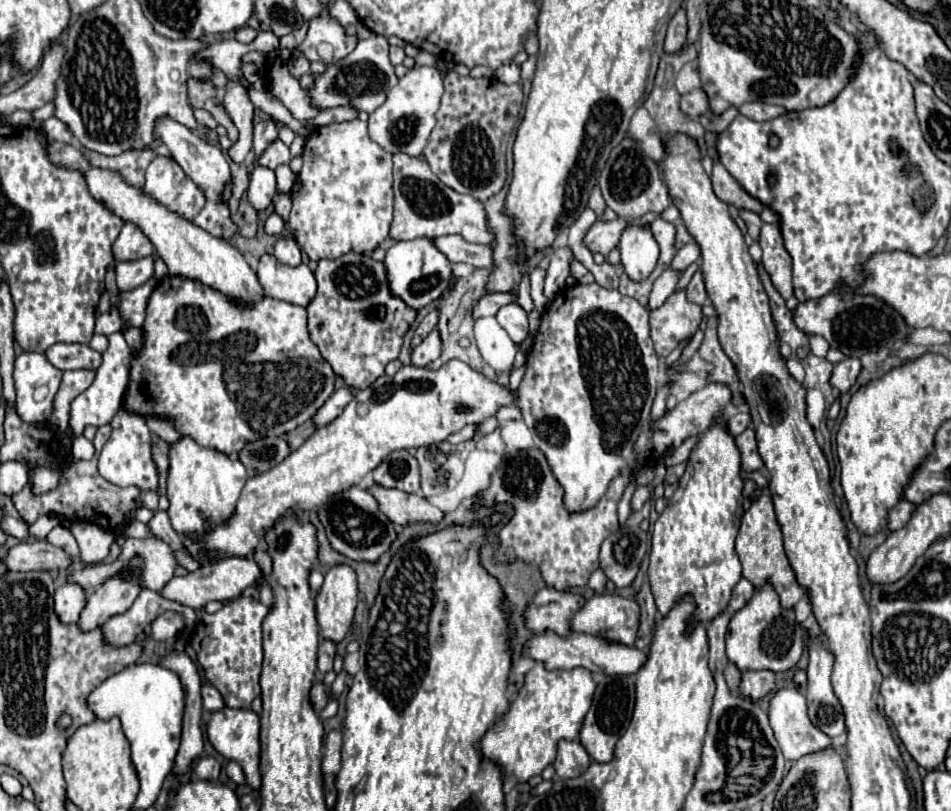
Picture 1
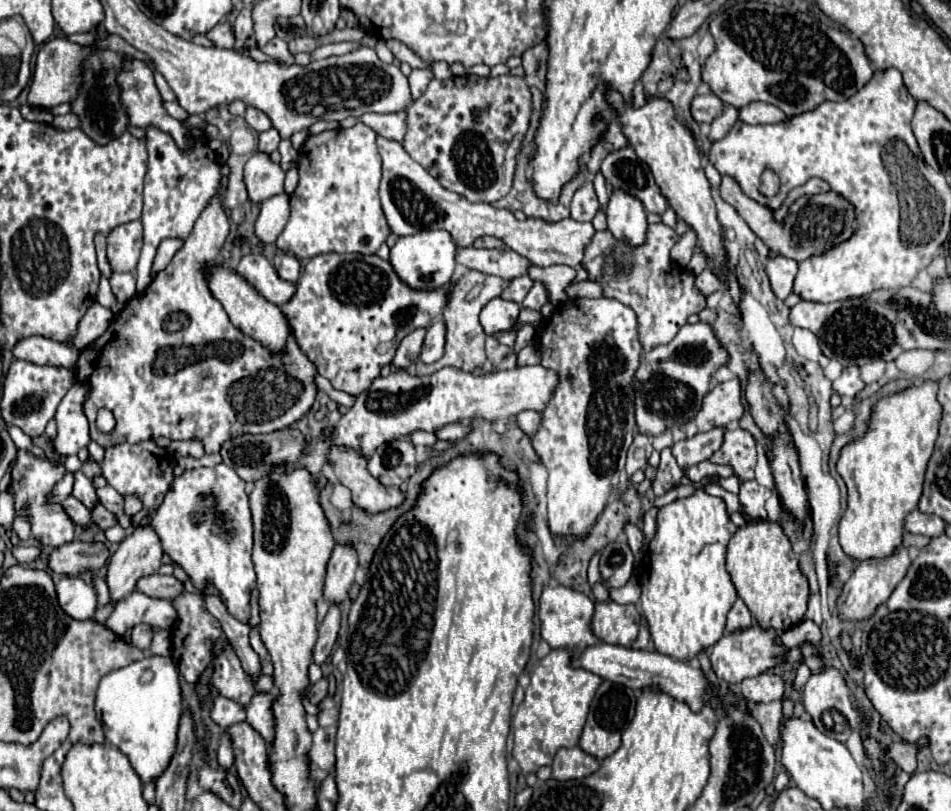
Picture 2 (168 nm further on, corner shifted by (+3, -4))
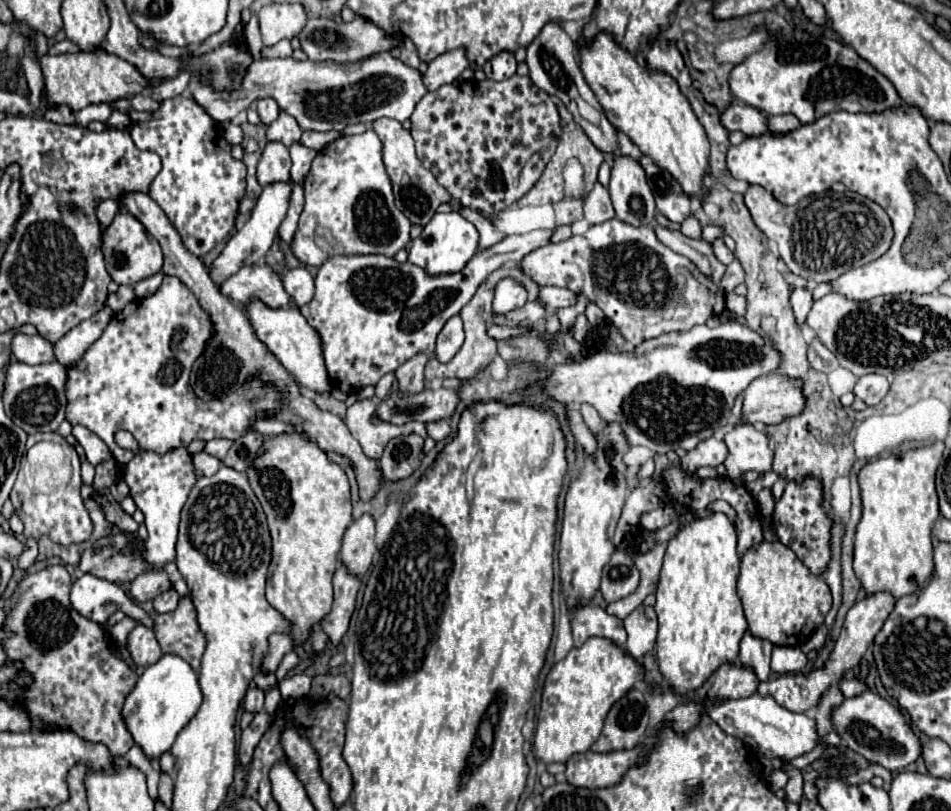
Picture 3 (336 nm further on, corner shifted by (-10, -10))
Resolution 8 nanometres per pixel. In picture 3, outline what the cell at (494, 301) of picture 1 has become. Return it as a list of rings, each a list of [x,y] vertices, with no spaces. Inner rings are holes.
[[[543,286],[543,288],[539,288],[539,302],[547,304],[549,310],[557,310],[557,308],[563,308],[563,306],[573,306],[575,294],[567,288]]]

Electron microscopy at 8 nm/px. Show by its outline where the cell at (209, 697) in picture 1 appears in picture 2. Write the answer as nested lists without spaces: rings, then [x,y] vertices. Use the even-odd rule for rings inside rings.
[[[218,696],[212,704],[212,712],[210,712],[212,720],[216,724],[220,724],[222,728],[228,728],[230,724],[236,722],[244,722],[246,720],[246,708],[242,708],[242,704],[238,704],[236,700]]]

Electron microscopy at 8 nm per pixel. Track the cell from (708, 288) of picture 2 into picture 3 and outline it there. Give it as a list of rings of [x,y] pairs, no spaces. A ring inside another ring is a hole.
[[[733,260],[733,262],[727,266],[725,276],[721,278],[721,288],[723,288],[725,292],[733,292],[733,290],[735,290],[735,286],[739,286],[743,280],[745,280],[743,268],[741,268],[739,260]]]

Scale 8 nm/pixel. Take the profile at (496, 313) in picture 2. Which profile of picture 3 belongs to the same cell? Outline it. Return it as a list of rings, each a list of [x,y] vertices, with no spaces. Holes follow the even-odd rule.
[[[505,278],[495,288],[495,300],[493,300],[493,312],[495,314],[507,314],[511,310],[521,308],[527,302],[527,292],[523,286],[519,286],[515,280]]]

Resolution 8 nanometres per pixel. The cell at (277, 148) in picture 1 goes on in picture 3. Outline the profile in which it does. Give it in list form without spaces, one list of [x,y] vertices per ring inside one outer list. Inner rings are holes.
[[[279,112],[279,118],[267,128],[267,140],[281,142],[285,146],[299,142],[301,134],[303,134],[303,130],[299,130],[299,124],[295,122],[295,118],[291,118],[289,114],[283,114],[283,112]]]

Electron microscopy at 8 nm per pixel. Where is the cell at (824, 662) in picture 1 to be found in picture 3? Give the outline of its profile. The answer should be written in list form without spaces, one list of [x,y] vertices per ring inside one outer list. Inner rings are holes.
[[[865,690],[853,698],[845,698],[831,712],[831,720],[833,720],[835,732],[839,734],[841,742],[847,748],[865,756],[873,764],[881,764],[889,768],[891,772],[913,764],[921,756],[921,744],[911,724],[905,722],[905,716],[895,706],[891,706],[887,700],[883,700],[879,694],[871,690]]]

